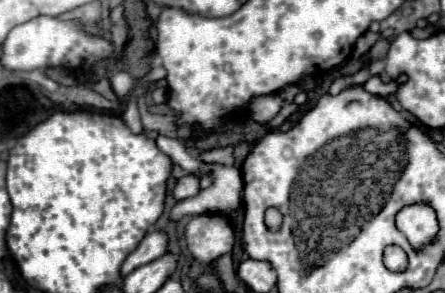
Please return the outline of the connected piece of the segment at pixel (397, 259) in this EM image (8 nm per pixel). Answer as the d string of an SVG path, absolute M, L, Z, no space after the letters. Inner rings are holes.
M388 245L384 249L384 265L390 271L406 271L408 269L408 255L398 245Z

